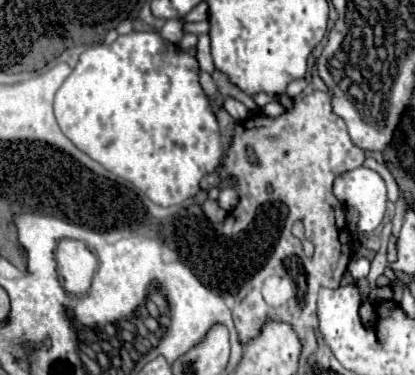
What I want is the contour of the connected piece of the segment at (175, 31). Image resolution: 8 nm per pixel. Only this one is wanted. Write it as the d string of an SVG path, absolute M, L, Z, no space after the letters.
M168 20L160 30L160 36L164 38L164 40L168 40L168 42L180 42L182 40L182 36L184 36L184 32L182 32L182 22L180 20Z

